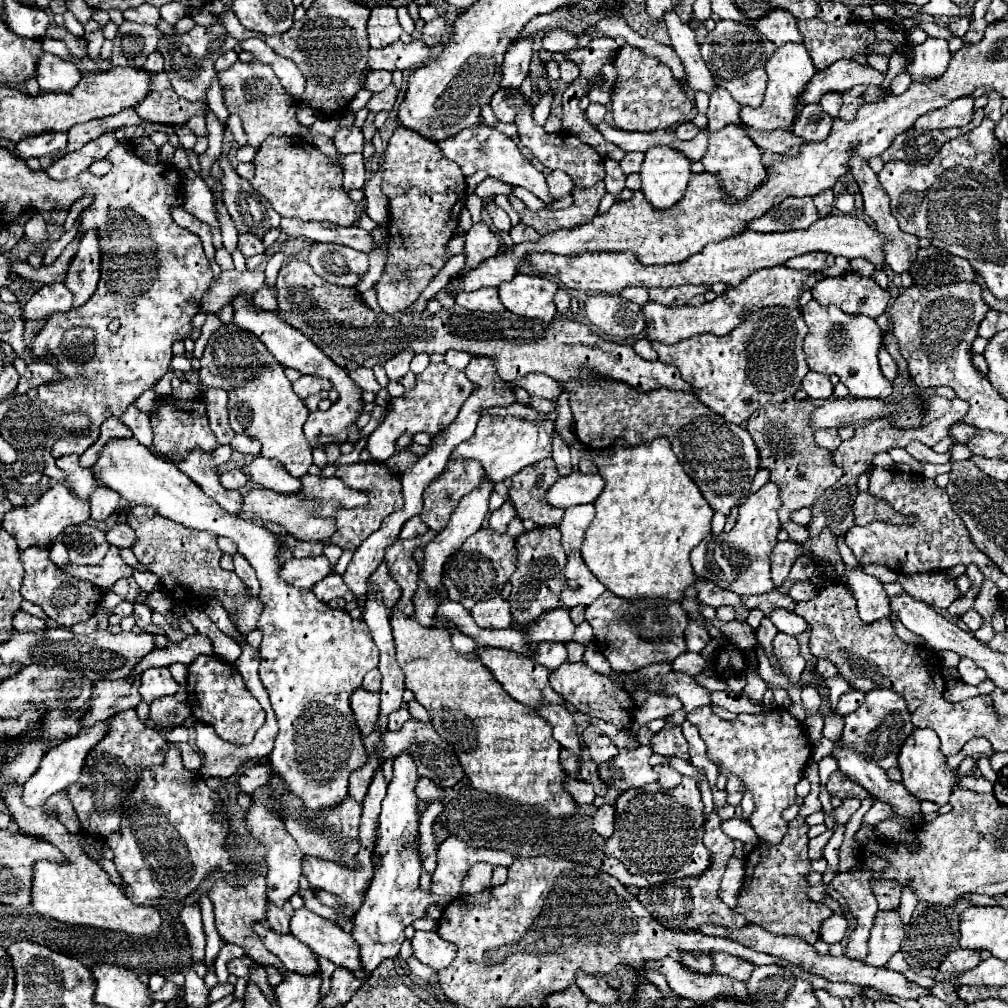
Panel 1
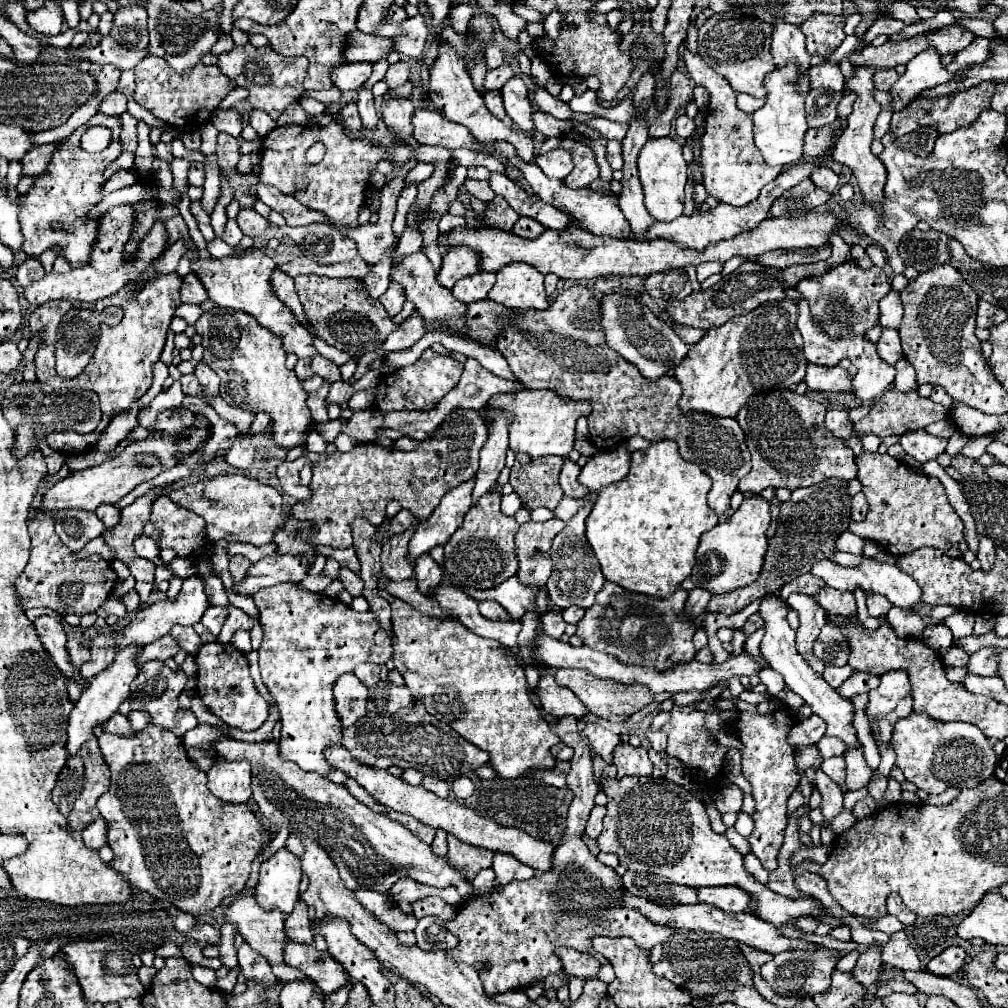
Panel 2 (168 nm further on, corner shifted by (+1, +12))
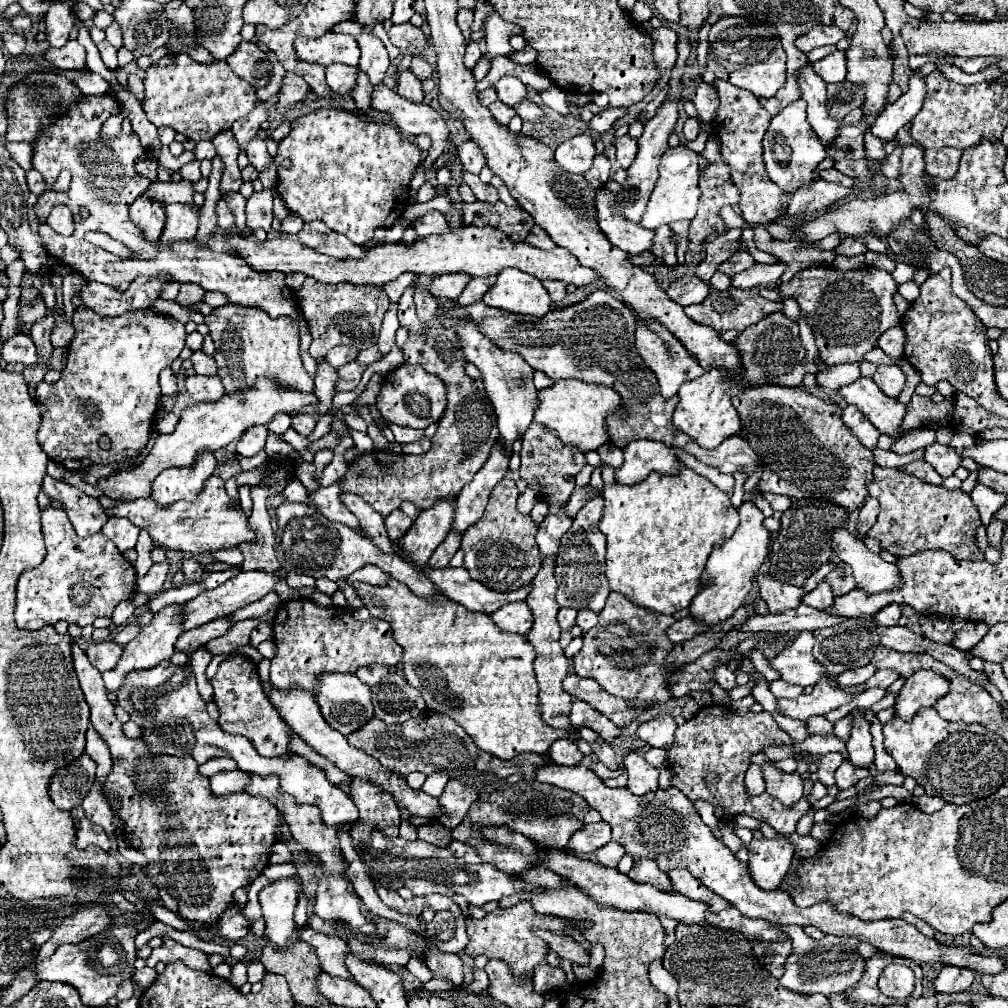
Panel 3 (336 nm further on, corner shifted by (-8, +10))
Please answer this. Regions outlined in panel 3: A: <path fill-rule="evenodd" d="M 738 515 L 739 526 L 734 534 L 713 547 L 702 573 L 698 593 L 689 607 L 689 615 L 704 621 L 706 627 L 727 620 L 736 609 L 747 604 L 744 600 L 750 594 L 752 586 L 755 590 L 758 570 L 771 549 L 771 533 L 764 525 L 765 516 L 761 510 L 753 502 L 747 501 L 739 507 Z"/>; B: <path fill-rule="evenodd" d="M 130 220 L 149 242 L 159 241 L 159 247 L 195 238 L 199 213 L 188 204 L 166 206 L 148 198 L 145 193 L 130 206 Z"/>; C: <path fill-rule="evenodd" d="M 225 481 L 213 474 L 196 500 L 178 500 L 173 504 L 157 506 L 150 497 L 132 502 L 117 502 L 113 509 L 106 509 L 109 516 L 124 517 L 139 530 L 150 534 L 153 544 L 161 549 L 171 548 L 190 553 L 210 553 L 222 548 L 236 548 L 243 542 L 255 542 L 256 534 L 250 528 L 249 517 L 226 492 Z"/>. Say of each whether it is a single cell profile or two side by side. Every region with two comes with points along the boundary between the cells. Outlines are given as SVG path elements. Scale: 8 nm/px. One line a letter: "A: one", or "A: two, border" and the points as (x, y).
A: one
B: two, border (164, 206), (164, 223), (160, 231), (159, 240)
C: one

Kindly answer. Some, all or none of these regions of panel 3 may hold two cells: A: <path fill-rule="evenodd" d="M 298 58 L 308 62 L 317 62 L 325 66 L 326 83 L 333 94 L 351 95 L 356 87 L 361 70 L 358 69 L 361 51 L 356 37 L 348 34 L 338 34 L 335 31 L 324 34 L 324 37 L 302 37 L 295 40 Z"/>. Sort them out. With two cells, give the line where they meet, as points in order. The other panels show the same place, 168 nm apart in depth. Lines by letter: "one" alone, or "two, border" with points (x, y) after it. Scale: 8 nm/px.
A: two, border (325, 67), (334, 62), (356, 67)

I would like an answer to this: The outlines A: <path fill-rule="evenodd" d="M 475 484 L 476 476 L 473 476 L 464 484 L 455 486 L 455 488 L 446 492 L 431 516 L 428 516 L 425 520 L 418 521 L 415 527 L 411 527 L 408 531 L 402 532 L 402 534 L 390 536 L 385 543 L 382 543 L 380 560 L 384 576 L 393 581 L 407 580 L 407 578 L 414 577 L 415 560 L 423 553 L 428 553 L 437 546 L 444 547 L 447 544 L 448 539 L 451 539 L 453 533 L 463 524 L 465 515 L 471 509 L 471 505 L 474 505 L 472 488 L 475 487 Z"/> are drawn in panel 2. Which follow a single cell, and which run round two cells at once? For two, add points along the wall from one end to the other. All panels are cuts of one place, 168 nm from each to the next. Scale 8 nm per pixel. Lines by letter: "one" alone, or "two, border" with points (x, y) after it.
A: two, border (417, 524), (407, 545), (407, 558), (413, 565)

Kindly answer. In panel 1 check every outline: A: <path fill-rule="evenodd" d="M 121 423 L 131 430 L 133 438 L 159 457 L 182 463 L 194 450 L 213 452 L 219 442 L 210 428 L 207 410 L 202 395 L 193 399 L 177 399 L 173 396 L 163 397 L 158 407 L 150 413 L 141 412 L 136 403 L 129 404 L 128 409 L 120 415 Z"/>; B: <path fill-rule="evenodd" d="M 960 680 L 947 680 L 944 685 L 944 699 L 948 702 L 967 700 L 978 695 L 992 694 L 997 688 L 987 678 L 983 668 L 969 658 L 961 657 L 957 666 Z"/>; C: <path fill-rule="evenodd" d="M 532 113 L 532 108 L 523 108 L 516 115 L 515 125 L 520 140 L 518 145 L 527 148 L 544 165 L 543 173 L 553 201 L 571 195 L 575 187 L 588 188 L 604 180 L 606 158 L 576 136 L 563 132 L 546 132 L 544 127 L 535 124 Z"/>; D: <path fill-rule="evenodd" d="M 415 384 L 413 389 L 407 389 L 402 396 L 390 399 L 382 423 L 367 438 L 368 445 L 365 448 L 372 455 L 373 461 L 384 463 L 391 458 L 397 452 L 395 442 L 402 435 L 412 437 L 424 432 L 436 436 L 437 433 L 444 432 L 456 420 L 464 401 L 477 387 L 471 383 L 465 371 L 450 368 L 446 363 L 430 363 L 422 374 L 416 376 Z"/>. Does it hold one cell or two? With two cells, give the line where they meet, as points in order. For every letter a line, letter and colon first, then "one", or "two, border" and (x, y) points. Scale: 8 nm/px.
A: two, border (149, 413), (152, 433), (151, 443), (155, 452)
B: two, border (987, 678), (976, 684), (968, 684), (960, 680)
C: two, border (545, 167), (563, 171), (575, 186)
D: one

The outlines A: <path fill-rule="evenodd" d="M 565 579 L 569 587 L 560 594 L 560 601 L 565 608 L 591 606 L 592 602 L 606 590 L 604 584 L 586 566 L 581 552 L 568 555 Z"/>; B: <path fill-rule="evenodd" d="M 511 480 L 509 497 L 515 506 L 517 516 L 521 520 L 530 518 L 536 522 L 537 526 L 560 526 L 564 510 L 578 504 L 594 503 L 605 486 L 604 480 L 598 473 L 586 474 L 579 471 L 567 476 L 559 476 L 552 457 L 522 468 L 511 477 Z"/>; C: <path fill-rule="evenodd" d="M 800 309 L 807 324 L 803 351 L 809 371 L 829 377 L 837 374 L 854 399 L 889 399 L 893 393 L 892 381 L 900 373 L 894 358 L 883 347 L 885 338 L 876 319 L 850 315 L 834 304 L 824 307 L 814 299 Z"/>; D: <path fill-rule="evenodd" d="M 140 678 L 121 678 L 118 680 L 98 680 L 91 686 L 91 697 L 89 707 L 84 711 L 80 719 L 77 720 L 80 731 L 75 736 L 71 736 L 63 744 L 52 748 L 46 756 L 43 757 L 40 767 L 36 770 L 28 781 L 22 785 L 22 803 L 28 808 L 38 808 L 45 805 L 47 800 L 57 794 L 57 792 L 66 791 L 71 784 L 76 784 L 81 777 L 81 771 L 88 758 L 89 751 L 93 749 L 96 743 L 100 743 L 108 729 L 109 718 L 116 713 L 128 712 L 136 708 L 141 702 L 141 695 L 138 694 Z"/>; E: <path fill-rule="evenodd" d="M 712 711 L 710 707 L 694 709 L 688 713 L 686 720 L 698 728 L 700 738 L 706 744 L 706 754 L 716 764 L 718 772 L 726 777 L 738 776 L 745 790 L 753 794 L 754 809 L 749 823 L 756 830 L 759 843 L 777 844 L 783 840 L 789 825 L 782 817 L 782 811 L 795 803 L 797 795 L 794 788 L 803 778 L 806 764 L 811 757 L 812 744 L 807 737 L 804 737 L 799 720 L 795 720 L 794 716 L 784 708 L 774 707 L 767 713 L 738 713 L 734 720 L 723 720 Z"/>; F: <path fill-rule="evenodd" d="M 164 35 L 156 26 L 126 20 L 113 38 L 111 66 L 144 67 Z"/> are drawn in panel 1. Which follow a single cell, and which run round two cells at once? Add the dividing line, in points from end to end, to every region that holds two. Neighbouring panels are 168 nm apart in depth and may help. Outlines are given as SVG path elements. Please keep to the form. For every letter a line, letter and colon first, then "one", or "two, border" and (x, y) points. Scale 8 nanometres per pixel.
A: one
B: two, border (559, 476), (542, 498), (549, 505), (563, 510)
C: two, border (882, 347), (877, 353), (878, 367), (881, 373), (891, 381)
D: two, border (108, 721), (104, 720), (80, 730)
E: one
F: one

